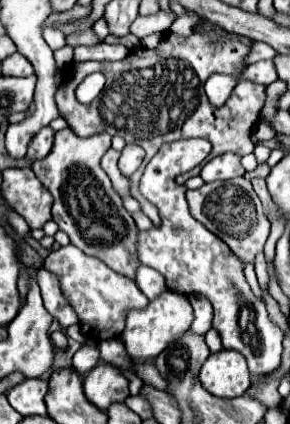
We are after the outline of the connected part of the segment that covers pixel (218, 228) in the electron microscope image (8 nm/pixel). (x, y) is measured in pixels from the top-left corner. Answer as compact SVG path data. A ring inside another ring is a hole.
M233 178L225 182L203 184L197 190L187 190L187 202L191 214L201 224L205 224L207 230L219 236L243 262L253 262L255 254L263 250L269 236L269 222L263 216L261 202L249 180ZM221 184L223 184L223 192L221 192ZM205 198L207 198L207 214L205 214Z

